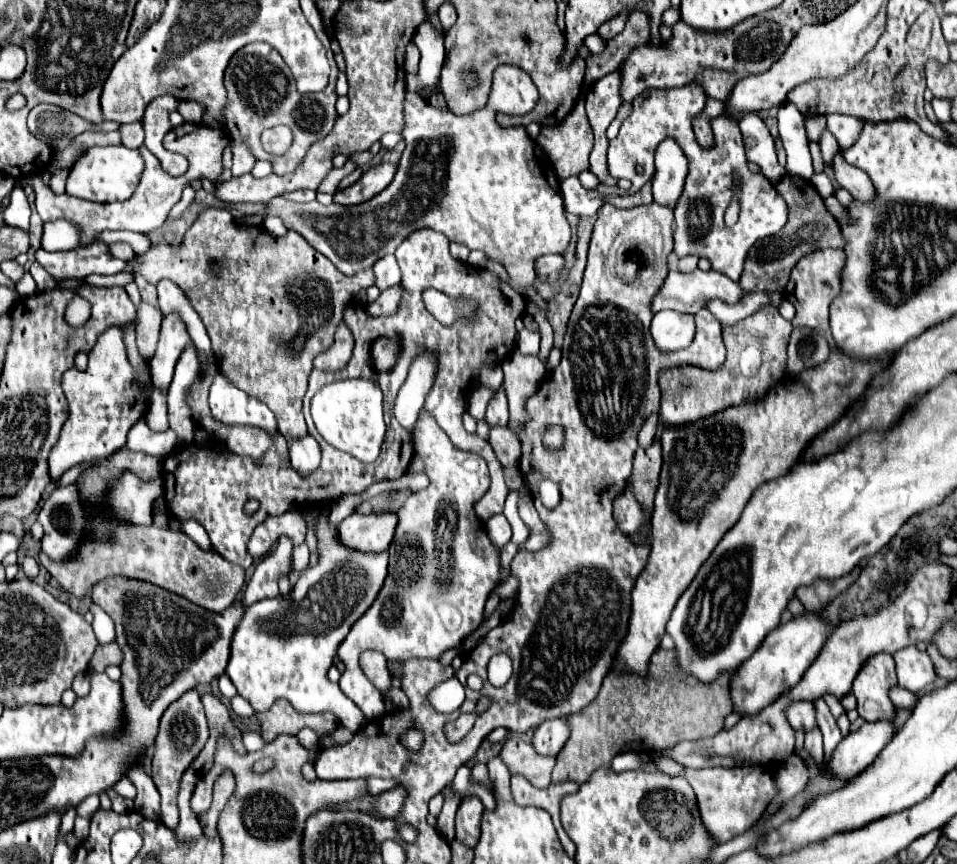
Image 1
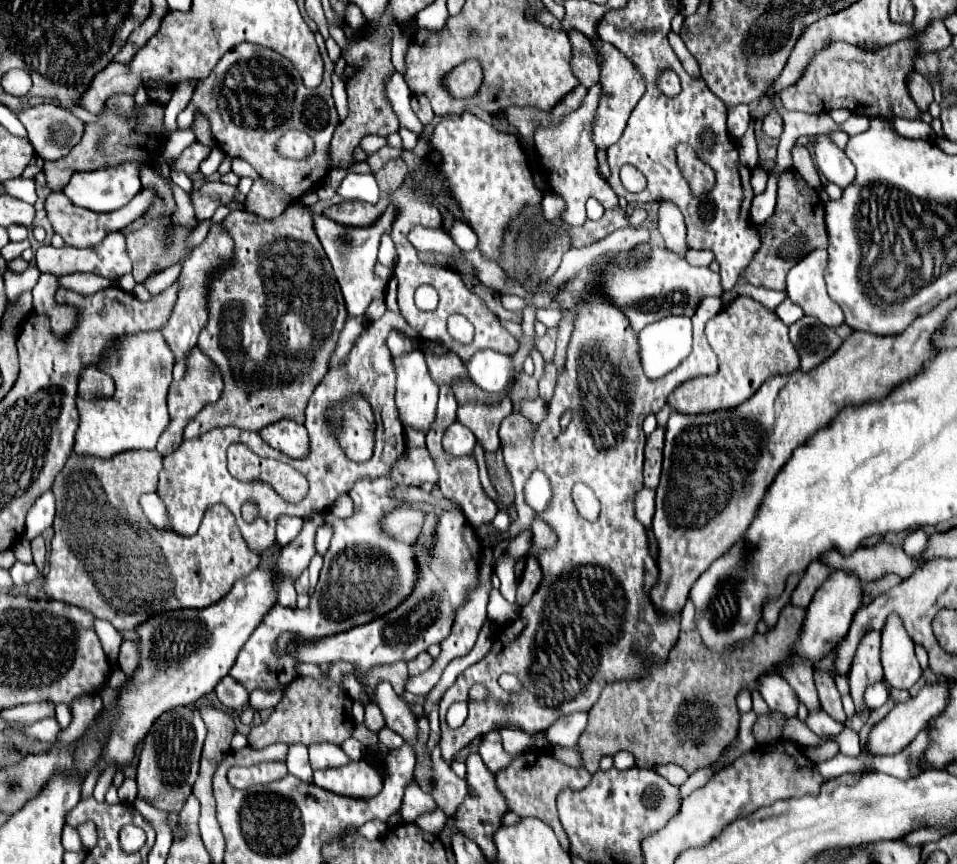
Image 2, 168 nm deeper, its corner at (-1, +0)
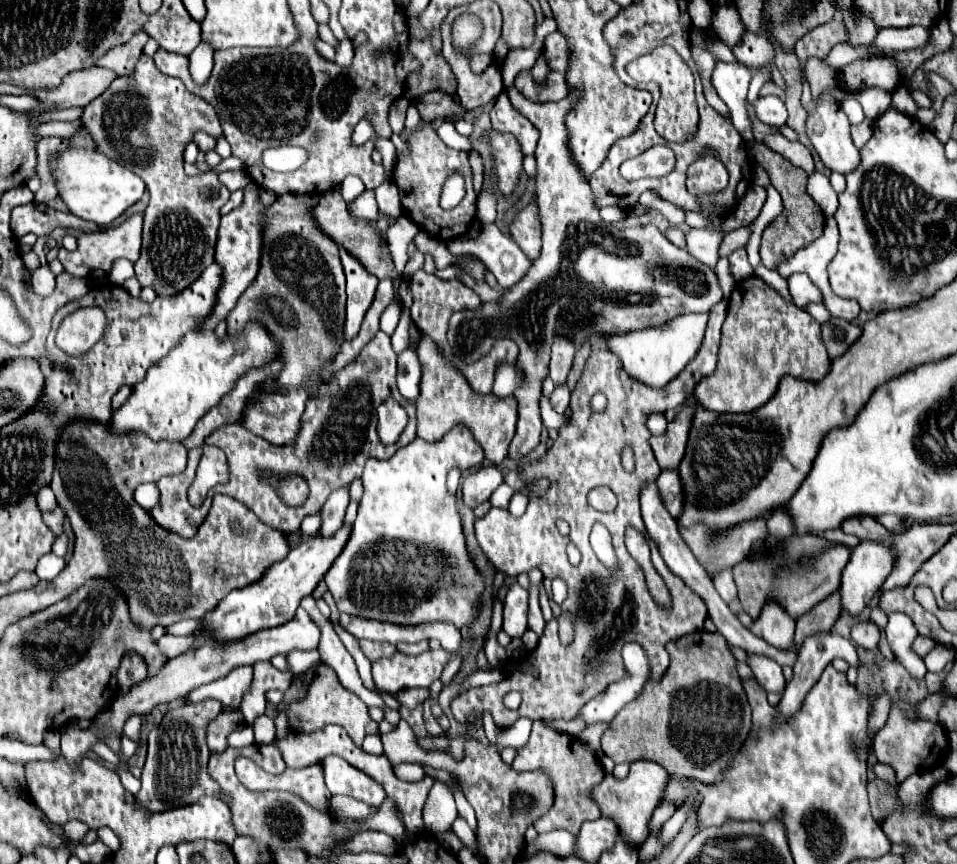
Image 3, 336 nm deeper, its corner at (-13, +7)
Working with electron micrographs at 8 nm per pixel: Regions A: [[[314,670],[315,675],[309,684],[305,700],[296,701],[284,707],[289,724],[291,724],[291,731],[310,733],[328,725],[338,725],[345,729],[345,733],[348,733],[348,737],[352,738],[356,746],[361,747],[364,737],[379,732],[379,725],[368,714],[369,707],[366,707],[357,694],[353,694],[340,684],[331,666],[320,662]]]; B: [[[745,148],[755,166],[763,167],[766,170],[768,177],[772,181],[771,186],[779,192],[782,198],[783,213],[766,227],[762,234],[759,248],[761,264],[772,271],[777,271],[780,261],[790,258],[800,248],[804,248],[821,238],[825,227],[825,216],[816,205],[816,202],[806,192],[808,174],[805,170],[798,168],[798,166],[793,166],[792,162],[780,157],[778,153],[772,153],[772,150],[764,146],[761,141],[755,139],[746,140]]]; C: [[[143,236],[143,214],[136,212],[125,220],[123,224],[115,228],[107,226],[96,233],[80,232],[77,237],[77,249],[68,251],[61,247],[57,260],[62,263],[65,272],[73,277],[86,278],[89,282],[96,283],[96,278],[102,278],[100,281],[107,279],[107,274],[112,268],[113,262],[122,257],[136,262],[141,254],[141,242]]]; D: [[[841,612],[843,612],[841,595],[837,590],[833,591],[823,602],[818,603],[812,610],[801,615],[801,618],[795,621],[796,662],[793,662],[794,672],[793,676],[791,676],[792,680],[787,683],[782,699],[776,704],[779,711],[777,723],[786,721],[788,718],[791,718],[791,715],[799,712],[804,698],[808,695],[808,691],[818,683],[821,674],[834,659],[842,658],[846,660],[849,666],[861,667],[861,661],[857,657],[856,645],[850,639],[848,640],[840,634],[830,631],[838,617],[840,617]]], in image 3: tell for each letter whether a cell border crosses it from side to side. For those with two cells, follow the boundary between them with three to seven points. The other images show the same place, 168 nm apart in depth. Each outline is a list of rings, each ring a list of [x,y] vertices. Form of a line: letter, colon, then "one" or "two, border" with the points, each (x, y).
A: one
B: one
C: one
D: two, border (829, 631), (809, 634), (796, 648)

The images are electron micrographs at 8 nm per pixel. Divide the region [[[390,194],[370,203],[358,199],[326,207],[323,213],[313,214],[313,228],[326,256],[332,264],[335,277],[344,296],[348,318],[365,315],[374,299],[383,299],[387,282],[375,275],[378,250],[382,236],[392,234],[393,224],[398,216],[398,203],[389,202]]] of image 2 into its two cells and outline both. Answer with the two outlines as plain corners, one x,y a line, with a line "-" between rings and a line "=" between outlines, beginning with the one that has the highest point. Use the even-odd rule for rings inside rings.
385,193
374,203
358,199
344,200
343,203
326,207
323,215
342,223
342,225
367,226
376,221
377,216
384,213
389,204
389,197
390,194
=
389,202
384,213
377,216
376,221
373,221
367,226
349,226
342,225
337,221
333,221
332,218
326,217
323,213
313,214
313,228
320,244
326,252
326,256
332,264
335,277
338,280
340,289
344,296
346,309
348,310
348,318
365,315
368,306
374,299
383,299
387,291
387,282
378,278
375,275
374,267
377,262
378,250
380,247
380,241
382,236
386,234
392,234
393,224
395,224
396,216
398,216
398,203

